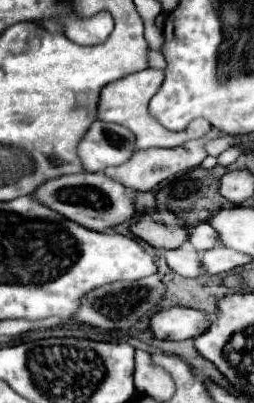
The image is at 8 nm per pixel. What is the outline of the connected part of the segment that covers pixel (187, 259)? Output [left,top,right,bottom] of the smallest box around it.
[162,248,202,278]

